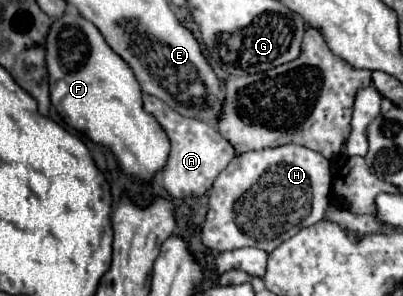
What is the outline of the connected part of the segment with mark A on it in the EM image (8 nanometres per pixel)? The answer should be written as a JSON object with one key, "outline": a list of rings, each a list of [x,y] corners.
{"outline":[[[143,95],[143,103],[145,103],[145,109],[157,117],[157,121],[163,125],[163,129],[167,131],[167,135],[171,139],[171,155],[169,155],[167,167],[161,173],[165,189],[175,199],[203,197],[211,189],[217,175],[235,157],[233,145],[225,137],[221,137],[221,133],[213,125],[203,123],[199,119],[183,117],[177,111],[173,111],[167,103],[163,103],[161,99],[157,99],[153,95]]]}

